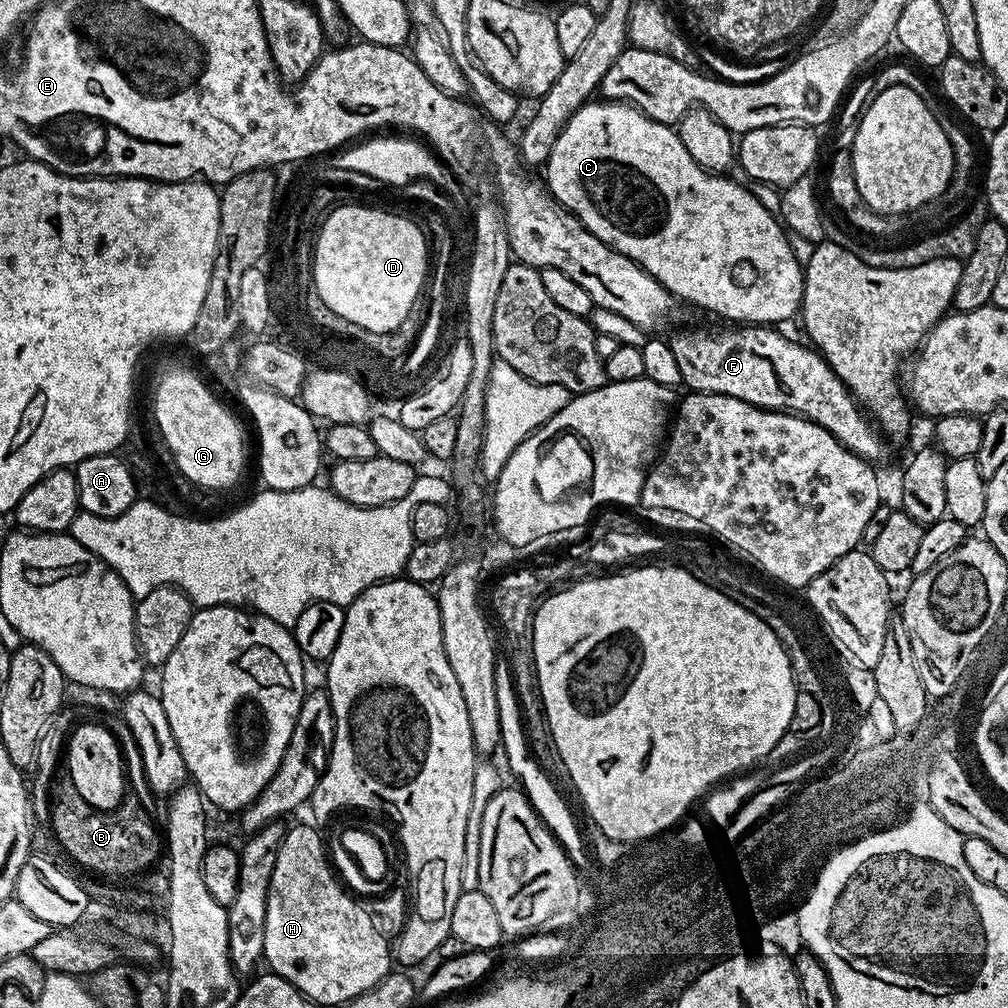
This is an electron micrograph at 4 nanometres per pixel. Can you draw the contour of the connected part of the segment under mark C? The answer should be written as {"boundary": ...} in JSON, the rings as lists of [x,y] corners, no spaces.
{"boundary":[[[596,103],[583,104],[554,142],[546,161],[546,187],[552,199],[577,216],[594,238],[641,264],[681,301],[689,300],[708,312],[717,312],[728,319],[725,321],[747,322],[752,326],[776,326],[779,320],[797,315],[802,299],[798,287],[802,265],[787,247],[763,248],[763,244],[783,245],[786,240],[781,225],[772,224],[769,205],[749,192],[743,183],[700,168],[697,157],[688,153],[675,127],[654,122],[631,104]]]}

